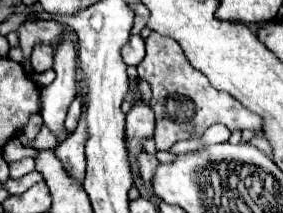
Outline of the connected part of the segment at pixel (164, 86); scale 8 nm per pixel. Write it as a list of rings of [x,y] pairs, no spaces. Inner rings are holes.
[[[151,32],[145,44],[147,44],[147,56],[137,66],[137,72],[139,78],[149,82],[153,92],[149,106],[155,112],[157,120],[155,126],[157,150],[171,150],[175,142],[191,138],[195,134],[203,134],[203,130],[207,130],[213,124],[223,124],[229,128],[229,132],[237,130],[251,130],[255,134],[263,132],[263,120],[259,118],[259,114],[247,110],[233,96],[215,90],[209,84],[207,76],[189,64],[181,46],[173,38]]]

